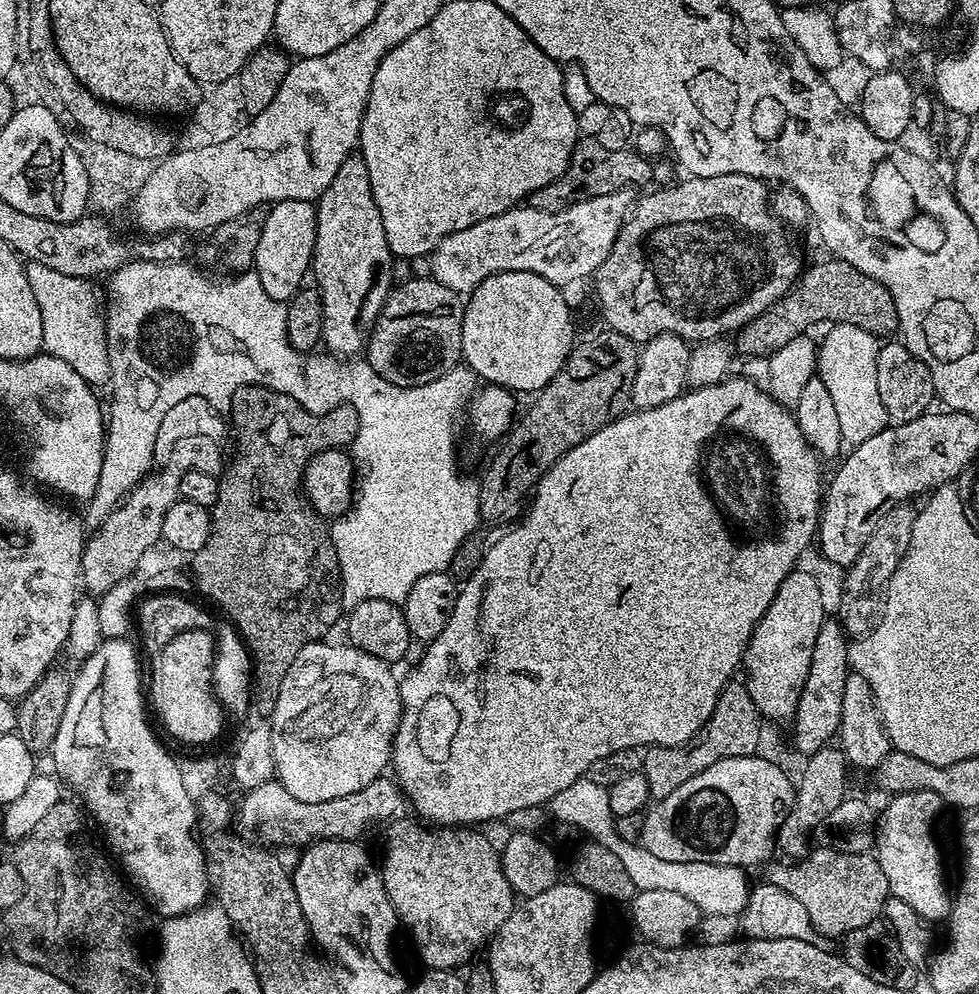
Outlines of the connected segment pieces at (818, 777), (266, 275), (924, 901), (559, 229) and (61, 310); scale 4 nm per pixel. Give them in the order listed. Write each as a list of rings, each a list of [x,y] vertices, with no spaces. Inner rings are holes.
[[[839,747],[819,748],[817,752],[811,753],[807,760],[808,765],[801,770],[800,780],[798,776],[798,783],[794,788],[794,799],[791,801],[791,803],[793,802],[792,809],[789,812],[787,809],[774,837],[775,843],[780,843],[781,850],[789,856],[787,859],[792,862],[799,862],[808,855],[810,851],[808,839],[812,836],[812,828],[818,827],[823,820],[824,823],[831,821],[832,811],[841,807],[846,796],[844,782],[848,776],[845,771],[849,771],[850,765]]]
[[[277,200],[260,225],[254,270],[270,298],[287,302],[300,291],[312,267],[316,241],[316,204],[310,200]]]
[[[906,792],[893,795],[888,801],[888,808],[886,804],[875,823],[875,858],[881,864],[890,895],[906,902],[906,906],[915,910],[921,920],[932,922],[940,912],[940,899],[944,896],[944,872],[940,869],[939,858],[936,857],[936,836],[932,833],[931,820],[936,816],[930,802],[932,800],[921,798],[915,792]]]
[[[619,188],[616,192],[592,194],[584,198],[588,200],[577,199],[559,212],[543,212],[531,206],[517,206],[474,226],[466,226],[466,230],[458,230],[442,238],[440,245],[431,252],[431,279],[455,292],[471,294],[486,278],[499,272],[533,272],[557,286],[572,284],[583,276],[591,277],[598,266],[602,266],[606,254],[610,254],[614,238],[618,238],[620,228],[634,207],[634,196],[630,193],[628,188]]]
[[[29,263],[26,268],[28,281],[36,295],[38,310],[42,310],[42,338],[43,351],[54,358],[62,358],[87,384],[93,386],[107,385],[112,375],[112,367],[108,361],[108,339],[104,329],[105,313],[102,311],[102,296],[96,293],[95,283],[92,280],[74,278],[66,274],[58,274],[58,270],[50,270],[41,264]]]

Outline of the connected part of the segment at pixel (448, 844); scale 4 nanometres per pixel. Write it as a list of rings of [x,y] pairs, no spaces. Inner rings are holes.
[[[397,818],[387,825],[382,875],[386,894],[394,906],[399,923],[408,927],[414,943],[420,947],[425,969],[460,970],[491,940],[492,935],[510,918],[518,900],[501,864],[501,853],[472,826],[429,826],[419,819]]]

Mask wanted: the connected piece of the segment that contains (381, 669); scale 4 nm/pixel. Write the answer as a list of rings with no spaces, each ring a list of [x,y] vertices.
[[[317,642],[307,644],[294,658],[290,670],[286,670],[286,678],[282,678],[282,690],[278,690],[278,702],[274,706],[270,717],[270,727],[273,734],[274,762],[280,784],[294,794],[298,802],[327,802],[330,798],[342,798],[342,794],[354,794],[354,790],[362,790],[362,786],[370,786],[389,767],[392,758],[392,741],[396,738],[396,727],[400,724],[400,685],[392,673],[393,665],[387,660],[379,660],[362,650],[352,647],[347,642],[341,644],[328,644]]]

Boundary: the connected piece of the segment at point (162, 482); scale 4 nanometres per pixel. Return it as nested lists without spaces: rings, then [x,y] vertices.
[[[191,396],[178,402],[178,406],[170,406],[170,410],[166,410],[166,418],[162,418],[162,426],[158,426],[152,471],[113,508],[111,514],[95,529],[96,533],[87,537],[80,563],[83,591],[85,588],[88,592],[103,594],[109,592],[113,584],[121,584],[123,580],[129,579],[133,575],[132,571],[139,566],[144,552],[156,543],[161,543],[162,518],[166,518],[166,510],[170,510],[170,506],[174,506],[180,499],[182,474],[190,470],[202,470],[206,474],[219,477],[229,463],[233,444],[234,436],[230,431],[229,421],[221,413],[215,412],[201,396]]]

